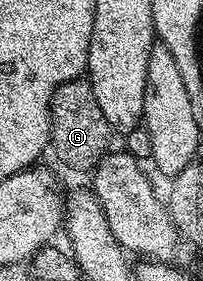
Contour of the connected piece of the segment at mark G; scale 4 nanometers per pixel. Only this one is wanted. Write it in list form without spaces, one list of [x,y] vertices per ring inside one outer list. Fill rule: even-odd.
[[[79,77],[58,86],[50,102],[50,149],[55,157],[74,171],[93,172],[107,155],[112,129],[97,104],[89,78]]]

